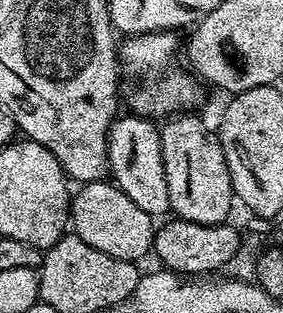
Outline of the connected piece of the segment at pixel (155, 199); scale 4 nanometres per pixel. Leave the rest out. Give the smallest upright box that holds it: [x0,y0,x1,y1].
[109,113,171,217]

